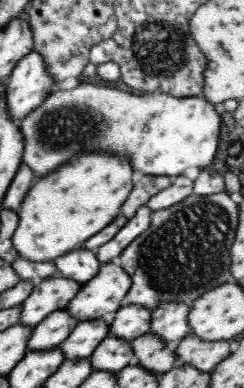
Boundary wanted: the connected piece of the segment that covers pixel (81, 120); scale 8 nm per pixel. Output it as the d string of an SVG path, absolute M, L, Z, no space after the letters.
M81 82L71 90L52 90L17 124L23 141L21 164L31 169L35 179L45 177L75 153L91 149L125 155L139 177L175 177L190 167L211 167L221 118L205 98L173 97L157 91L133 95Z

